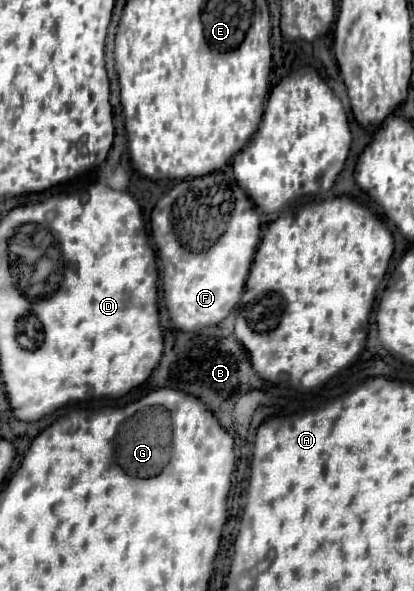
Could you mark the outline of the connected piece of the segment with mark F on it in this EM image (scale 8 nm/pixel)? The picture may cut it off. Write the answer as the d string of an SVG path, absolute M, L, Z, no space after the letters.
M231 185L235 191L235 211L231 211L231 223L217 243L205 253L193 253L179 243L171 243L171 235L153 235L159 239L159 255L163 255L163 291L171 321L181 331L193 331L221 323L231 309L241 301L245 279L261 237L259 211L239 185Z

